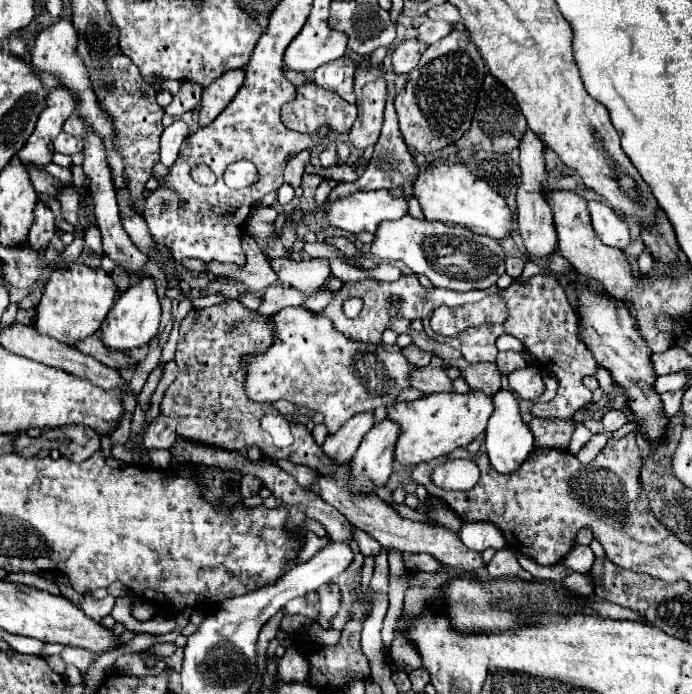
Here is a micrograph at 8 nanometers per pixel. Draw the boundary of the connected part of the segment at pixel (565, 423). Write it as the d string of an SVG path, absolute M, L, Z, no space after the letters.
M532 418L528 424L534 434L534 444L540 448L560 448L568 450L570 438L576 430L576 420L542 420L542 418Z

